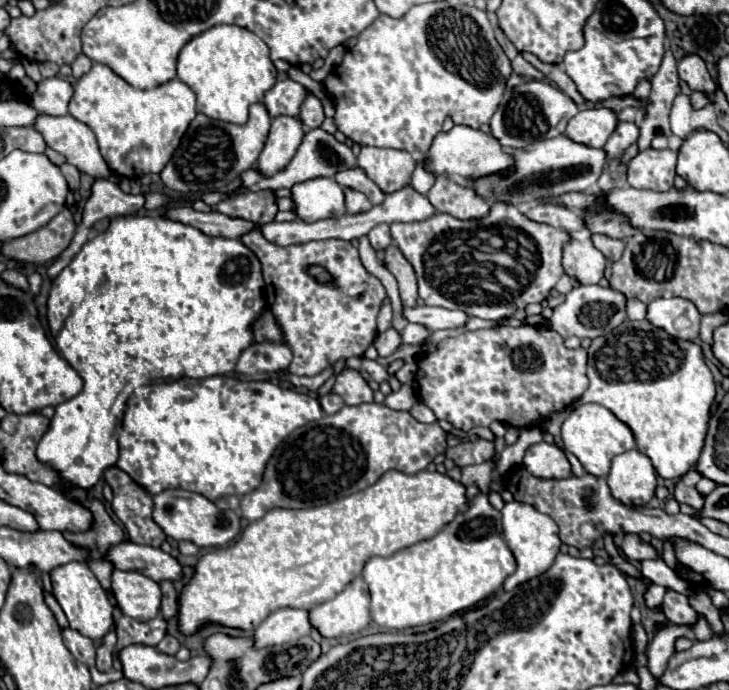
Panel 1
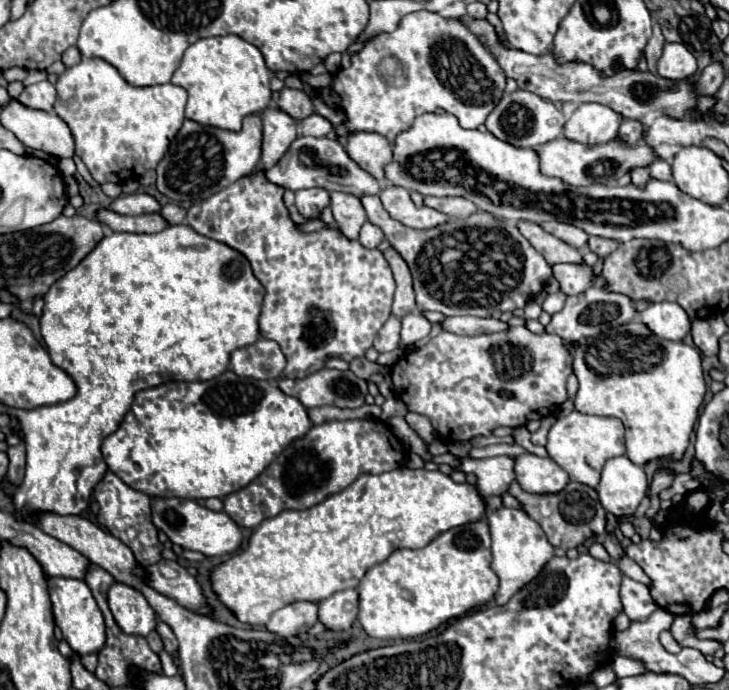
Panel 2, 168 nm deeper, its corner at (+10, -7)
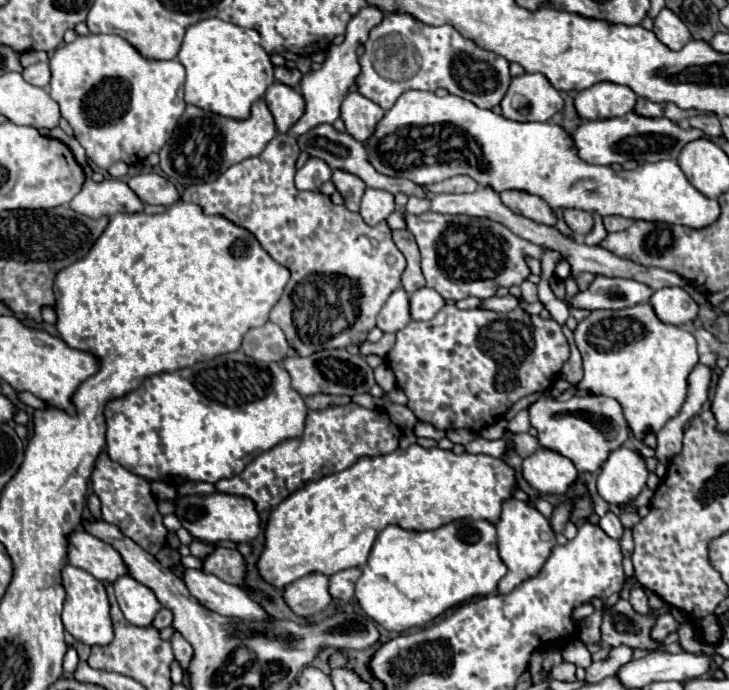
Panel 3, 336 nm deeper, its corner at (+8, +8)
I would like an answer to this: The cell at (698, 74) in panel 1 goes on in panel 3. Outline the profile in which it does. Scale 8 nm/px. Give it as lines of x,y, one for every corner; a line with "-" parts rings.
662,8
660,14
654,18
654,34
672,50
680,50
686,42
692,40
686,24
670,8

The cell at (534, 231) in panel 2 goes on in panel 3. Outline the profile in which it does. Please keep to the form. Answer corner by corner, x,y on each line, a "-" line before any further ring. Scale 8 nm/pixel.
500,192
502,202
516,214
522,214
534,222
556,226
554,210
540,200
540,196
532,196
528,192

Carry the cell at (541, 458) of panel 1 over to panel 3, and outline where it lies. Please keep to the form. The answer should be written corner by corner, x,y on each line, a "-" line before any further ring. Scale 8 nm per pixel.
538,448
532,456
524,458
522,476
540,494
564,496
580,474
576,466
562,454

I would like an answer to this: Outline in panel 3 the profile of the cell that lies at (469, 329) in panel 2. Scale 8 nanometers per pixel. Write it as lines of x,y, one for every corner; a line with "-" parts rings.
508,294
508,296
504,296
504,298
492,296
492,298
484,300
484,304
482,304
482,308
496,310
496,312
510,312
510,310
514,310
514,308
518,308
518,306
520,306
520,300
518,300
516,296
512,296
512,294

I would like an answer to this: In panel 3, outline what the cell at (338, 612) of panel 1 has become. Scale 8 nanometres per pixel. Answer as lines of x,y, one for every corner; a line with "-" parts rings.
346,568
330,576
330,594
336,600
350,600
354,596
354,584
360,578
360,568

